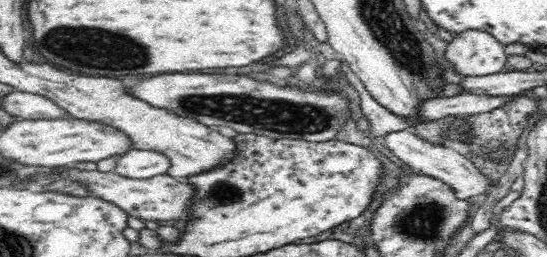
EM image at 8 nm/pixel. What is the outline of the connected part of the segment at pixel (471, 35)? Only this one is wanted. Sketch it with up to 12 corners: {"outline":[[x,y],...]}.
{"outline":[[467,30],[443,53],[463,77],[496,74],[508,56],[489,32]]}

